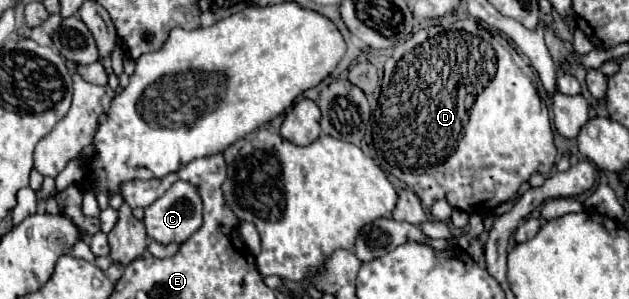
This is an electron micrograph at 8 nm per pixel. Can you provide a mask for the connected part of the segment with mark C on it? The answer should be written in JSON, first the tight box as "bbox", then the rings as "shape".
{"bbox":[143,182,203,244],"shape":[[[175,182],[159,200],[155,200],[143,216],[143,224],[147,230],[147,236],[159,244],[171,244],[171,242],[185,242],[193,232],[197,232],[197,228],[201,228],[203,224],[203,202],[201,196],[197,192],[195,186],[191,186],[189,182]]]}

